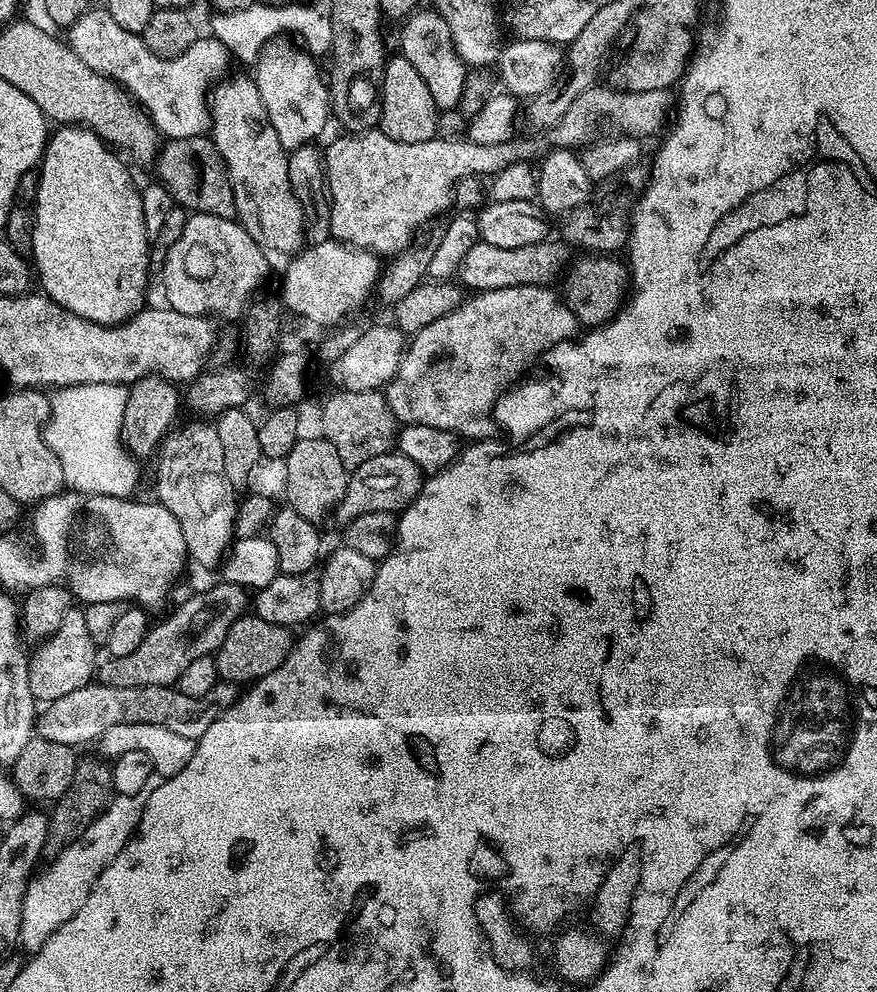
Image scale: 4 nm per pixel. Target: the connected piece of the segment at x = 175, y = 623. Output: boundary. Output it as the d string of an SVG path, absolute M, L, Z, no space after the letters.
M219 582L213 588L205 590L201 596L188 600L177 612L172 612L161 624L153 623L149 627L146 638L142 638L134 651L126 654L126 658L108 656L98 664L99 683L123 688L141 688L142 686L175 685L180 679L182 670L194 662L194 658L210 656L222 646L222 638L226 638L226 630L237 618L245 615L250 604L250 596L242 585Z

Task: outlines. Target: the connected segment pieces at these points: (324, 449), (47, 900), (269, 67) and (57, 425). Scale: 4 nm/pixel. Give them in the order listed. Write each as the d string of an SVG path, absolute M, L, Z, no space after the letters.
M305 435L303 438L297 439L296 445L290 449L287 456L283 457L286 464L286 480L283 495L288 498L286 500L287 507L296 508L298 514L302 514L302 518L313 522L320 522L324 515L331 513L339 504L342 494L346 494L346 486L350 470L342 462L342 458L338 458L338 450L334 450L334 442L325 440L323 435L316 436Z
M154 774L146 778L138 794L113 795L100 817L79 838L68 843L57 856L51 857L49 864L52 865L49 868L41 867L33 875L24 895L18 941L19 947L25 948L25 953L38 951L58 926L64 924L74 914L78 914L82 902L86 902L102 870L106 870L111 860L118 858L118 854L136 833L142 810L146 810L146 802L150 802L150 794L154 794L154 790L158 790L163 781L163 777Z
M273 38L261 48L254 65L254 79L258 94L262 94L262 106L266 106L270 126L278 130L278 142L282 142L285 150L293 150L315 141L315 136L327 126L330 92L325 81L324 84L320 81L312 53L288 40L291 39Z
M69 384L51 393L50 411L44 425L44 440L50 450L54 450L58 462L62 462L64 482L71 491L125 498L133 495L137 461L132 453L125 449L120 436L127 397L128 388L123 384Z

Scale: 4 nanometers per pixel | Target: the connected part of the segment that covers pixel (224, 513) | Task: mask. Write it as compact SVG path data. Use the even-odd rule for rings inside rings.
M211 423L192 424L174 432L158 448L161 464L156 468L155 499L178 518L188 560L200 568L219 569L234 543L238 507L237 489L230 486L230 478L226 478L222 466L222 441Z

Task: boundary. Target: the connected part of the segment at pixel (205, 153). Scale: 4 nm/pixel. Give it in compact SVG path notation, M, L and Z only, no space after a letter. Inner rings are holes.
M211 135L168 140L154 161L154 168L160 171L159 179L167 184L173 201L179 207L191 210L193 213L205 212L214 214L218 218L236 220L234 190L230 186L226 162L222 154L218 154Z

